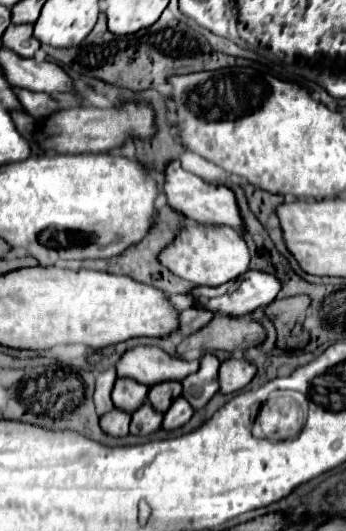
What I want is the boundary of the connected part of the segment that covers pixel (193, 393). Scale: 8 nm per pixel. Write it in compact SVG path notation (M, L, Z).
M205 354L201 358L201 366L195 374L189 374L183 384L183 398L193 406L193 410L201 410L213 394L219 390L219 360L213 354Z

